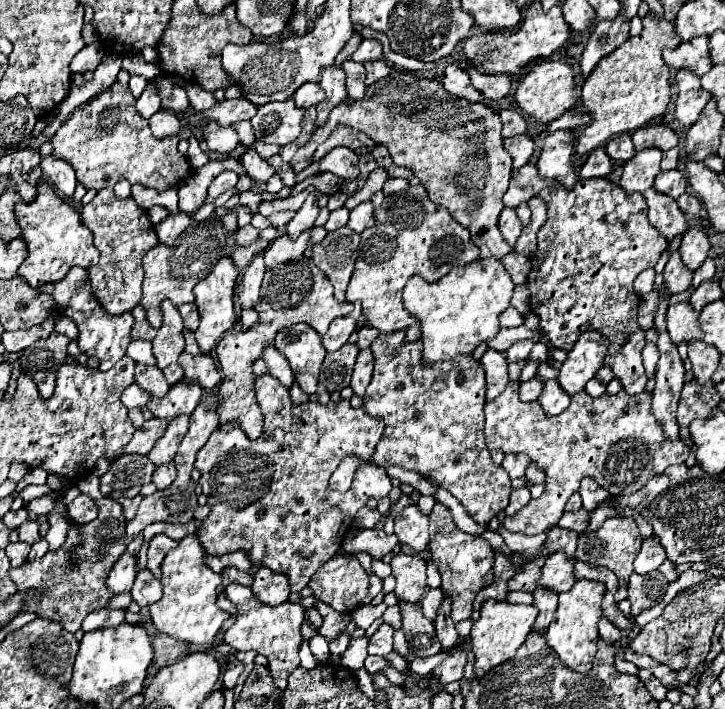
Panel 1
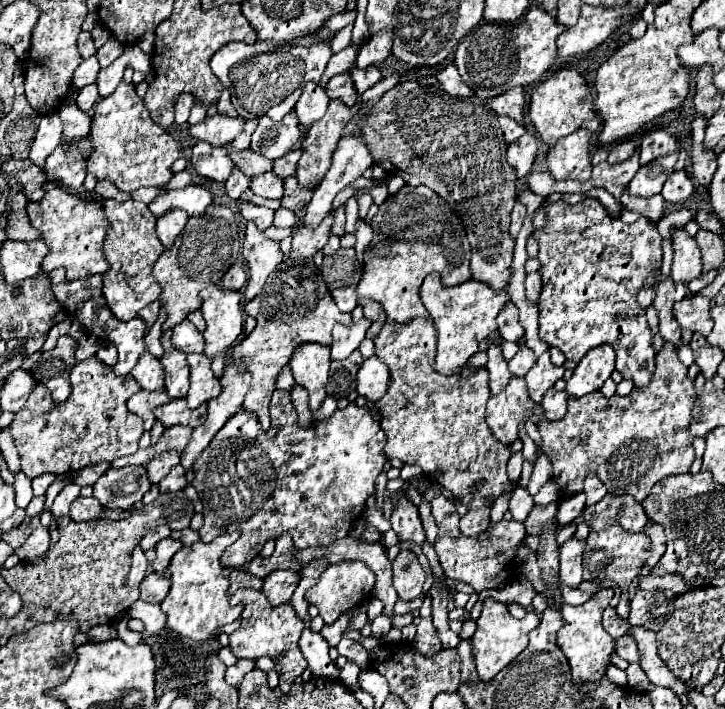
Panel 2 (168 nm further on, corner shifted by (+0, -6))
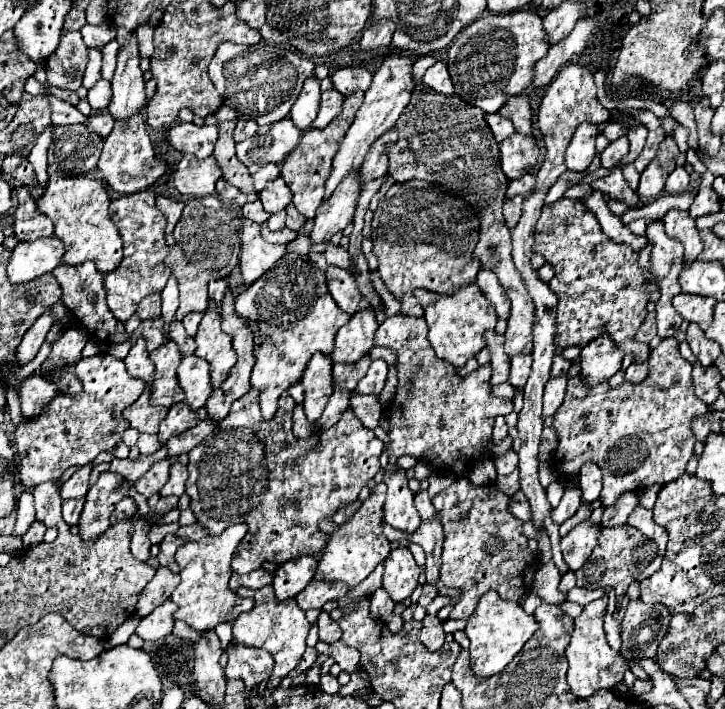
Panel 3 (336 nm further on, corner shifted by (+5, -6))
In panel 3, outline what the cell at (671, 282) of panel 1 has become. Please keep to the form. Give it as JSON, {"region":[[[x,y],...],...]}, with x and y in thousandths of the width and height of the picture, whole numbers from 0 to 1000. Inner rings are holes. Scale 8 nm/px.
{"region":[[[921,298],[913,309],[919,320],[919,331],[927,337],[935,337],[943,346],[943,371],[952,374],[960,368],[963,357],[968,354],[968,340],[963,331],[963,323],[957,317],[957,309],[946,298]]]}

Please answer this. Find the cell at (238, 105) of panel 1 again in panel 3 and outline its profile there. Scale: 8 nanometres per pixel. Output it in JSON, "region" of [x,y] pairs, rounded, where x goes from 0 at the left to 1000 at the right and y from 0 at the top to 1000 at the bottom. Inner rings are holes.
{"region":[[[246,173],[232,185],[229,193],[243,213],[268,216],[273,224],[290,221],[295,213],[295,202],[301,196],[301,176],[268,176],[268,173]]]}

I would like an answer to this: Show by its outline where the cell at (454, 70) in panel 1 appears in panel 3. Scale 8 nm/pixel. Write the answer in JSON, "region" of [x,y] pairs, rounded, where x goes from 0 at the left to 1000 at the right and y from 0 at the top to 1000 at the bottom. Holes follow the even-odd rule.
{"region":[[[610,86],[599,89],[599,92],[585,103],[582,114],[585,114],[590,123],[596,123],[599,128],[604,128],[604,131],[612,131],[612,134],[623,134],[623,131],[626,131],[626,120],[623,120],[623,111],[621,111],[621,106],[618,106],[618,94],[615,94],[615,89],[610,89]]]}

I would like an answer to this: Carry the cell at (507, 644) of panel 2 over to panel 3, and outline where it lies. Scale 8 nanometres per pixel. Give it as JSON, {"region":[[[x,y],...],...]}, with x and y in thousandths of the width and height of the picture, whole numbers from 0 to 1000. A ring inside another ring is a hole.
{"region":[[[684,834],[668,836],[640,887],[648,901],[648,941],[654,952],[679,955],[690,949],[709,929],[709,924],[723,913],[723,907],[737,896],[742,884],[737,867],[723,865],[714,850],[692,848]]]}

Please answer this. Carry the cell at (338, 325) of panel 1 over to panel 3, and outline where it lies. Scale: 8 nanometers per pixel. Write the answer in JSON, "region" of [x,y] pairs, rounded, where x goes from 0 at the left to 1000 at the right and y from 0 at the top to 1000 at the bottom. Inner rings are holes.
{"region":[[[508,433],[486,444],[486,450],[469,461],[461,478],[461,495],[455,506],[461,512],[488,512],[516,487],[516,467],[521,464],[521,453],[516,439]]]}

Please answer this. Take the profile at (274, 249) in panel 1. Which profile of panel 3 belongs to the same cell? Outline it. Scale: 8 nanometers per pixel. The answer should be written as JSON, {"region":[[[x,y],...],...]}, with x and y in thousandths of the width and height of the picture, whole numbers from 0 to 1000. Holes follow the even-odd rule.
{"region":[[[483,244],[463,264],[455,281],[439,292],[436,306],[433,306],[433,320],[428,326],[430,346],[455,340],[461,329],[472,326],[486,312],[494,275],[497,275],[494,244]]]}

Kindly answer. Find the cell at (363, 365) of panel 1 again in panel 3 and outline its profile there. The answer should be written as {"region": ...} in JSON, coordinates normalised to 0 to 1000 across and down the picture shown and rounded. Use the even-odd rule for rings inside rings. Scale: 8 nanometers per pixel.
{"region":[[[527,506],[513,509],[508,526],[497,535],[491,551],[502,554],[502,557],[524,557],[530,543],[532,543],[532,529],[535,529],[532,509],[527,509]]]}

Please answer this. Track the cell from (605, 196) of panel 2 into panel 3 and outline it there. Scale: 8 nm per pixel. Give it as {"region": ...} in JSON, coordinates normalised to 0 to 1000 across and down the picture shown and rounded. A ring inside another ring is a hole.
{"region":[[[952,269],[952,272],[941,272],[941,275],[913,275],[908,281],[902,281],[899,286],[888,289],[888,292],[880,292],[880,295],[866,295],[858,306],[858,315],[869,317],[874,309],[888,309],[888,312],[908,312],[919,303],[919,298],[924,295],[938,295],[938,298],[946,298],[954,283],[960,278],[960,269]]]}

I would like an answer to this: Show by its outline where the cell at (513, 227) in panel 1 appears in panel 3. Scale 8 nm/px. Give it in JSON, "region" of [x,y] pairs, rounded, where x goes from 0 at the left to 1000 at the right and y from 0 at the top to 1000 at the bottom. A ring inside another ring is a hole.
{"region":[[[712,275],[706,281],[698,281],[695,283],[695,312],[698,312],[698,320],[701,323],[709,323],[717,303],[720,303],[720,286],[723,286],[723,278],[720,275]]]}

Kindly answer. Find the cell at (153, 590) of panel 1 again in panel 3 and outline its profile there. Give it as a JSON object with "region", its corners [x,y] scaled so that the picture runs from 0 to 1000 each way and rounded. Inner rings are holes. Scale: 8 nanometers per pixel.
{"region":[[[218,800],[212,817],[190,839],[188,867],[201,870],[204,865],[210,865],[221,850],[226,850],[234,842],[234,836],[243,831],[246,822],[248,822],[248,814],[243,808],[237,808],[229,800]]]}

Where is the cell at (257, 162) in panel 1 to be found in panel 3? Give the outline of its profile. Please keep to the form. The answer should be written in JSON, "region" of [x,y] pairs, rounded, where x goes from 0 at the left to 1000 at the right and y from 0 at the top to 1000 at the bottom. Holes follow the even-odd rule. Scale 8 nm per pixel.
{"region":[[[386,250],[381,255],[370,258],[370,264],[356,272],[356,278],[359,278],[359,283],[361,283],[361,289],[364,289],[364,295],[370,300],[389,298],[400,286],[400,281],[403,281],[397,261]]]}

